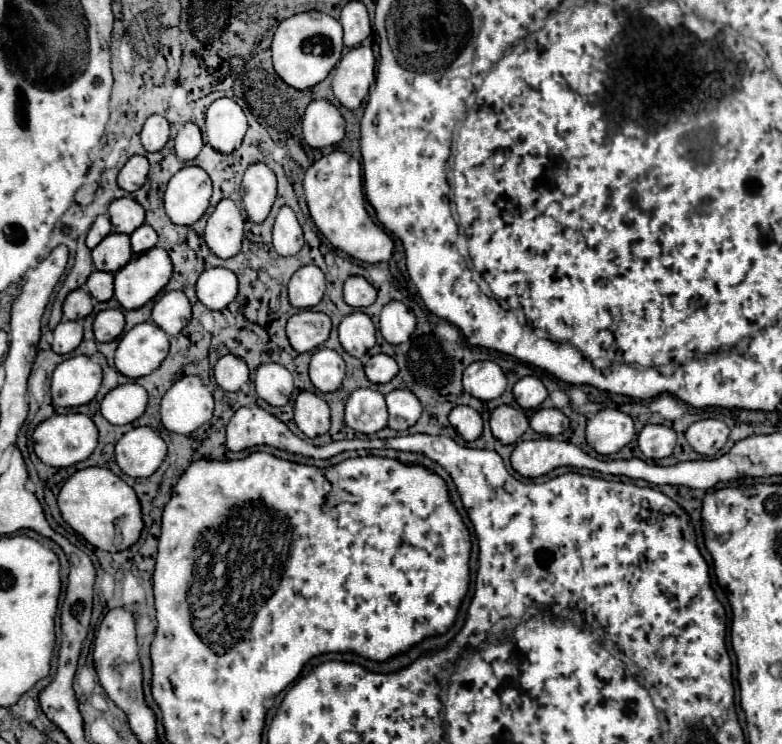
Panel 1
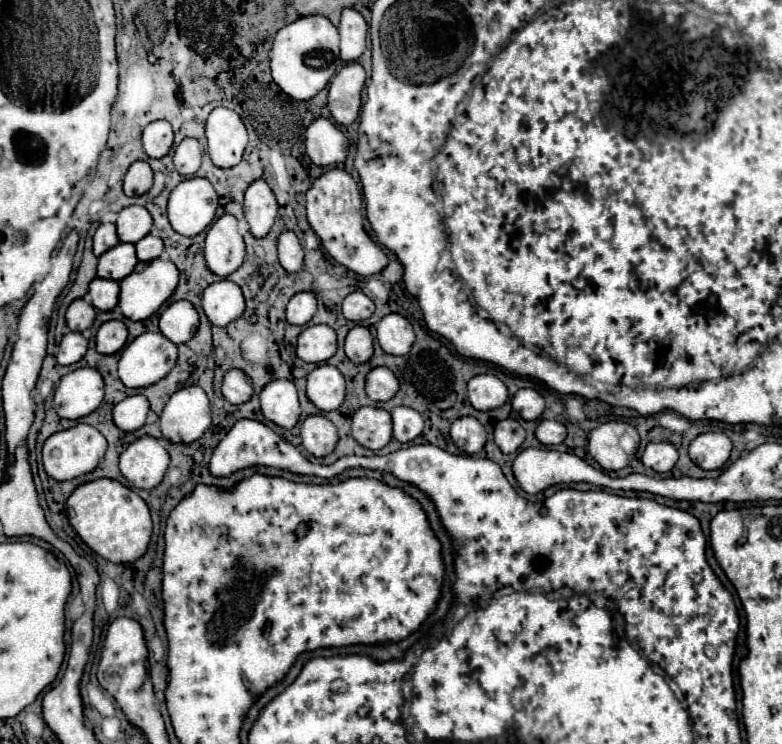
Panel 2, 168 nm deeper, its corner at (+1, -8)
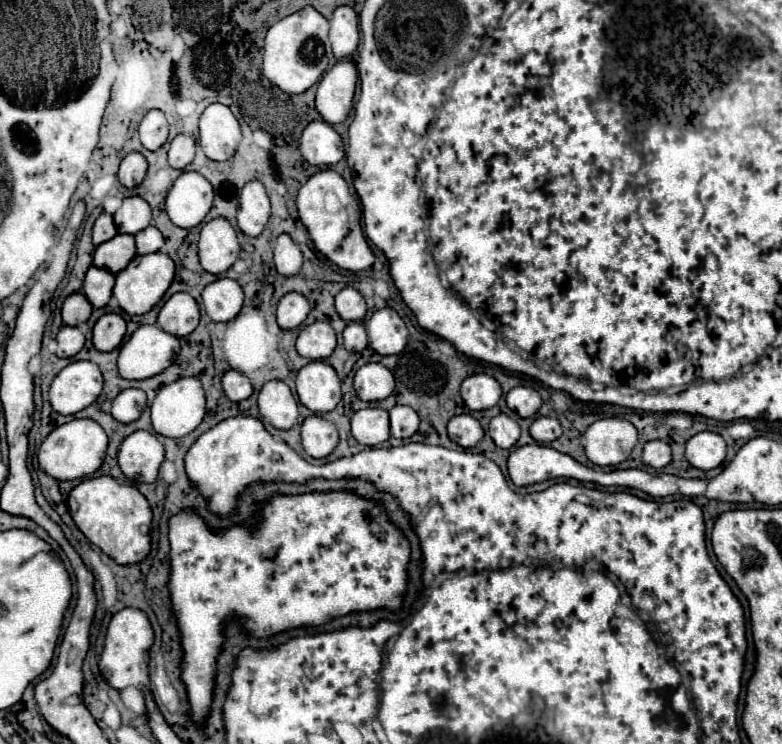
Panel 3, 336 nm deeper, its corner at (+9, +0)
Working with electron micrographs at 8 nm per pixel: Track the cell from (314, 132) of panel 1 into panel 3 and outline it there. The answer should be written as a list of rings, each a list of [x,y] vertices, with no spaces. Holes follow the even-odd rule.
[[[313,120],[305,126],[299,148],[311,166],[333,166],[345,156],[341,136],[323,120]]]

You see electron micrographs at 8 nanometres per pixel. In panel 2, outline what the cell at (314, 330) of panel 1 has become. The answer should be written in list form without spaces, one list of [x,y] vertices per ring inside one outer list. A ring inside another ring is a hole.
[[[325,324],[305,328],[297,342],[297,356],[303,362],[323,364],[335,354],[335,350],[337,350],[337,334],[333,328]]]

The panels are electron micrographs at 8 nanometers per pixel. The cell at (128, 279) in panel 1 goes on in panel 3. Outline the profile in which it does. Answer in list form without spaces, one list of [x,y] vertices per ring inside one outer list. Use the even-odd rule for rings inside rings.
[[[153,252],[153,254],[143,254],[143,256],[137,254],[133,258],[133,262],[129,262],[129,266],[125,270],[121,270],[121,274],[115,276],[117,280],[115,280],[113,296],[117,298],[123,312],[127,312],[127,314],[145,314],[167,292],[173,276],[175,276],[175,264],[165,252]]]

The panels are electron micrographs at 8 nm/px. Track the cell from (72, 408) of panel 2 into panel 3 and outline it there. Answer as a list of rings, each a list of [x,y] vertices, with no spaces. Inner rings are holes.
[[[81,360],[67,364],[49,388],[49,402],[59,414],[77,414],[99,396],[103,376],[97,364]]]

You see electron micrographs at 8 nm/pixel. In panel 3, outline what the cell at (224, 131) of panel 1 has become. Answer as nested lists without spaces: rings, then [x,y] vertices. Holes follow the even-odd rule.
[[[209,104],[199,118],[199,144],[207,158],[227,160],[241,142],[241,128],[233,112],[223,104]]]

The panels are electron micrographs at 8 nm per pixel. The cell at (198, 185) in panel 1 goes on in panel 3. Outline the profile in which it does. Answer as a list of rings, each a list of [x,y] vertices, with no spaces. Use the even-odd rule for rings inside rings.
[[[183,172],[167,192],[165,210],[179,228],[193,228],[203,222],[213,204],[213,186],[197,172]]]

